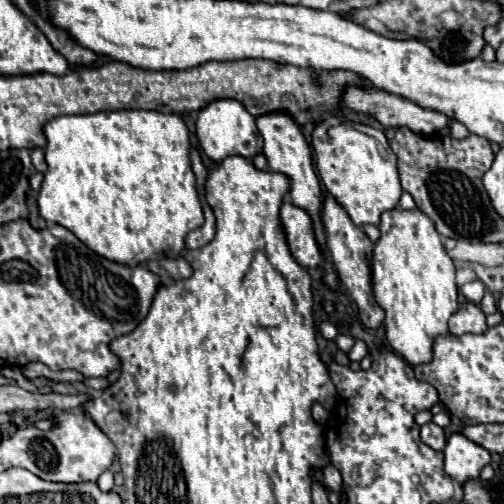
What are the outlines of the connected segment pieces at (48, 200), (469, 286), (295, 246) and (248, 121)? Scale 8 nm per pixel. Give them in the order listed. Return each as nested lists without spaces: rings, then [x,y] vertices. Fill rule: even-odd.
[[[144,109],[64,115],[52,119],[44,127],[44,133],[48,139],[48,171],[44,173],[38,195],[38,207],[44,221],[66,227],[90,251],[126,267],[136,267],[162,257],[178,259],[182,255],[186,235],[204,223],[204,213],[190,163],[188,127],[178,115]]]
[[[472,281],[472,283],[466,283],[466,285],[460,287],[460,293],[466,297],[466,301],[476,303],[476,305],[482,301],[484,291],[486,291],[486,287],[484,287],[482,281]]]
[[[286,201],[280,207],[280,225],[296,263],[302,267],[318,267],[322,263],[322,253],[314,239],[310,215]]]
[[[220,99],[212,101],[208,107],[204,107],[196,121],[196,135],[202,151],[214,161],[220,163],[230,155],[240,155],[246,159],[252,159],[254,155],[262,153],[262,137],[256,129],[254,117],[234,99]]]

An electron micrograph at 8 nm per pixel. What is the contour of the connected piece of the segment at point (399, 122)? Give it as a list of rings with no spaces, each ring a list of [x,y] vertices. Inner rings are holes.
[[[348,87],[344,91],[344,105],[356,113],[370,113],[374,115],[382,125],[386,127],[408,127],[412,129],[414,133],[424,133],[424,135],[432,135],[434,131],[440,131],[444,125],[452,125],[450,129],[450,137],[468,137],[468,129],[464,123],[456,121],[456,119],[448,119],[444,113],[440,111],[434,111],[434,109],[426,109],[426,107],[420,107],[416,105],[414,101],[406,99],[406,97],[400,97],[400,95],[392,95],[392,93],[386,93],[386,91],[380,91],[376,87],[366,87],[366,89],[360,89],[360,87]]]

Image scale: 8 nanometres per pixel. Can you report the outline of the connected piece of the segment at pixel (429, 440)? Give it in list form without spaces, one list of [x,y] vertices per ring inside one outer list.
[[[432,421],[420,427],[420,439],[422,439],[428,447],[432,447],[432,449],[436,449],[436,451],[442,451],[444,445],[446,445],[444,429],[438,427],[438,425],[432,423]]]

